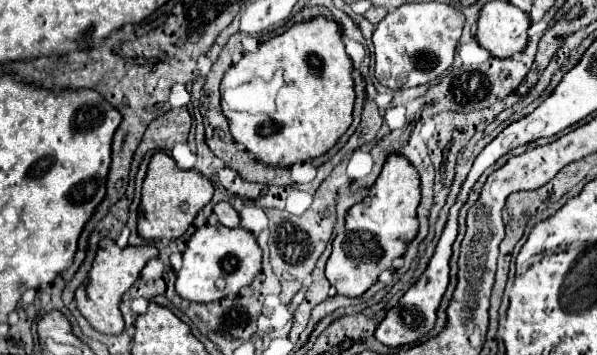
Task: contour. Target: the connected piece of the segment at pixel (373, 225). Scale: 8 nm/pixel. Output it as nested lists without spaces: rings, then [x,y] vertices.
[[[392,154],[386,160],[370,194],[348,210],[346,232],[336,236],[332,242],[332,254],[326,262],[326,278],[340,296],[360,298],[378,280],[378,276],[392,266],[394,258],[404,256],[406,246],[418,234],[418,204],[418,172],[410,162],[406,162],[404,156]]]

